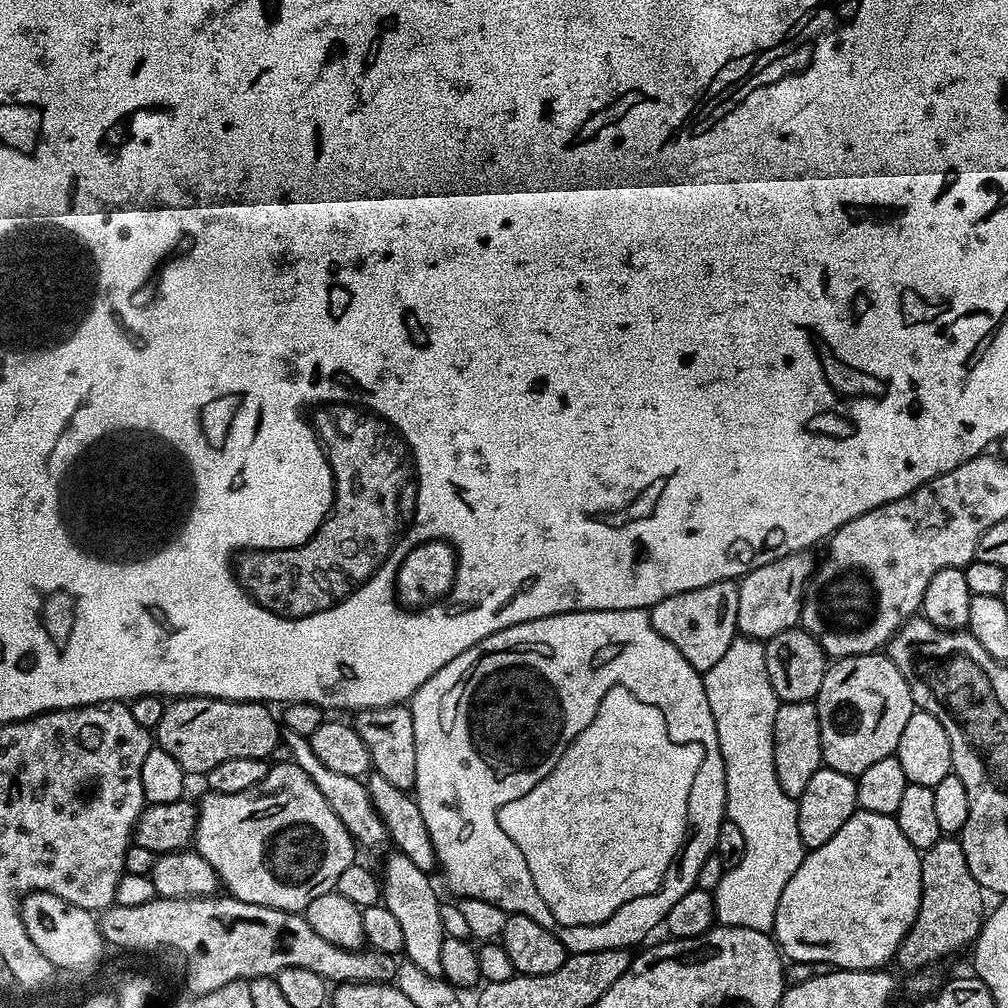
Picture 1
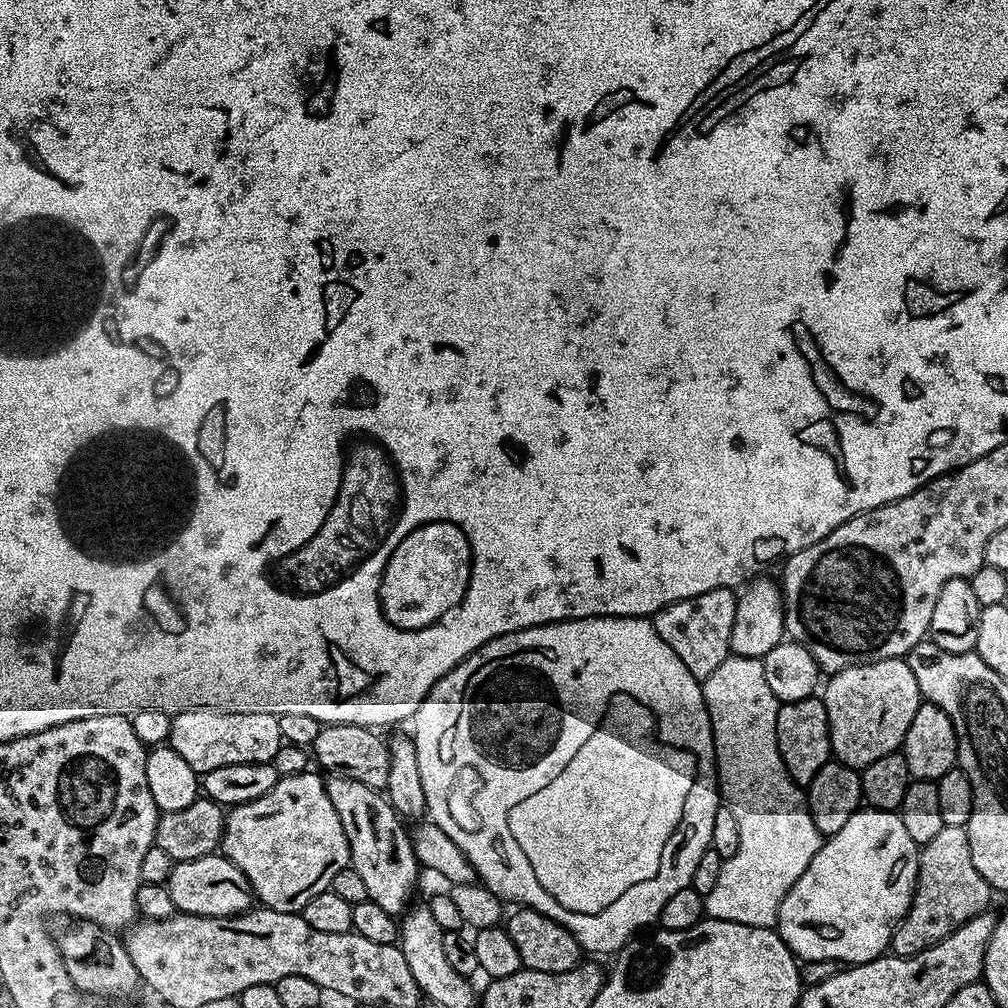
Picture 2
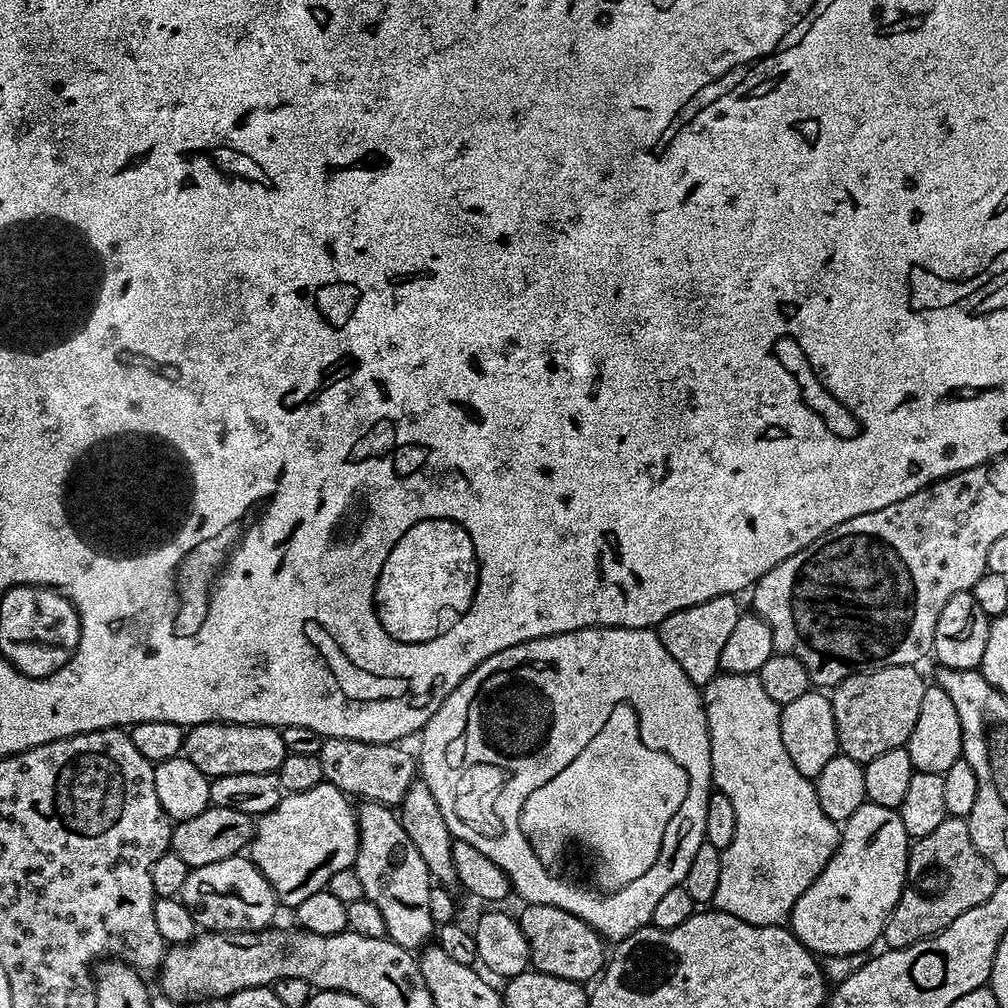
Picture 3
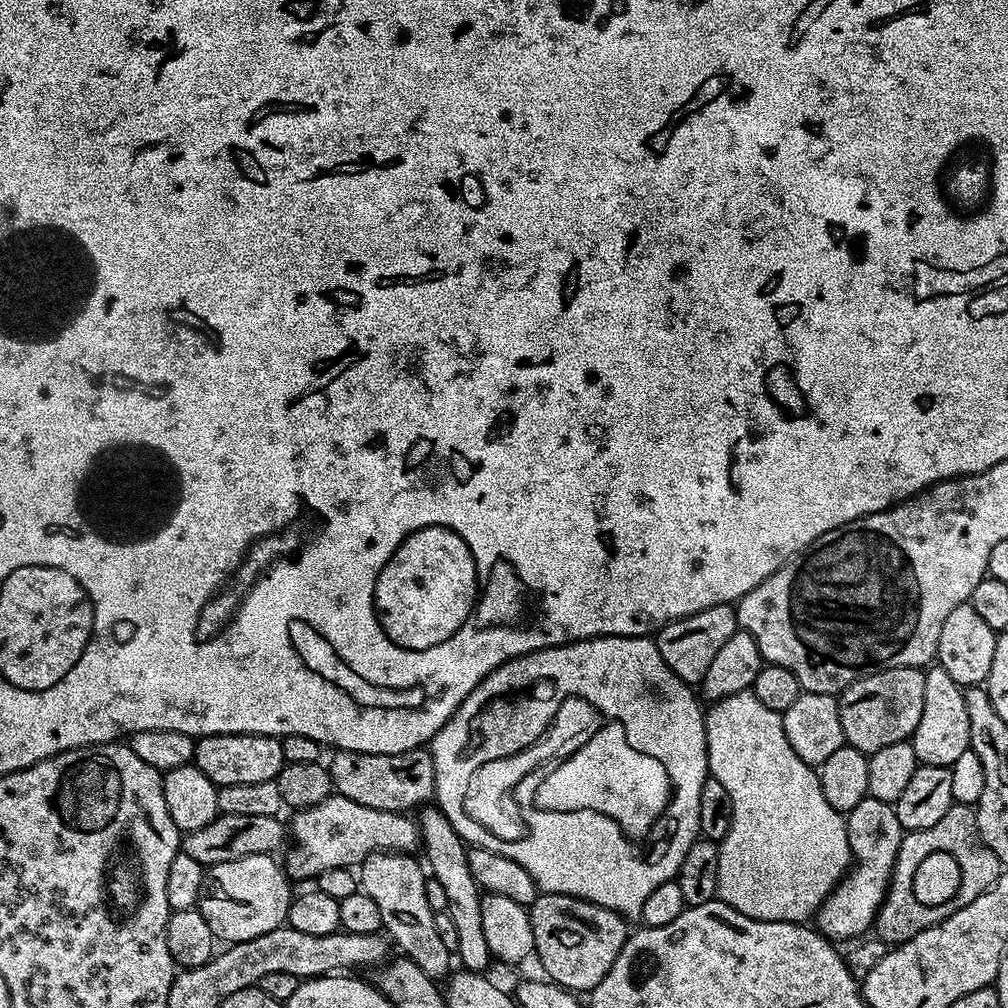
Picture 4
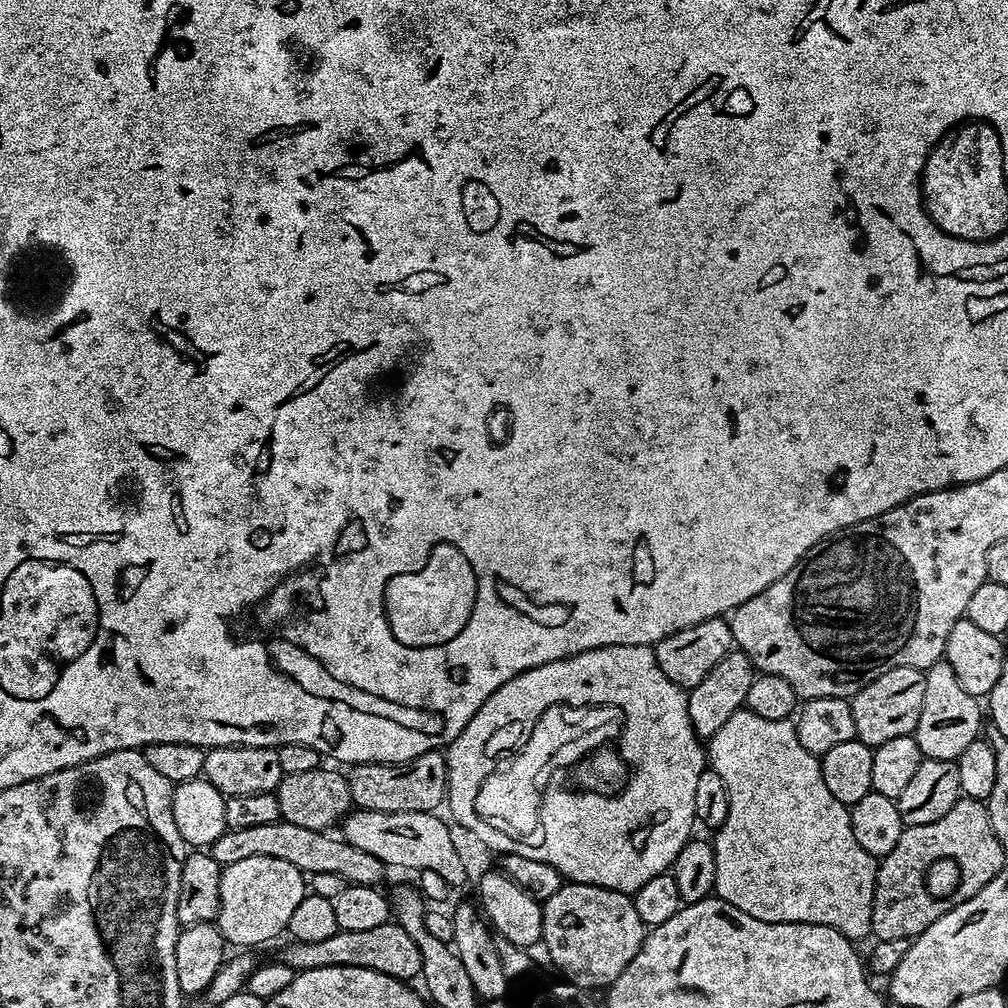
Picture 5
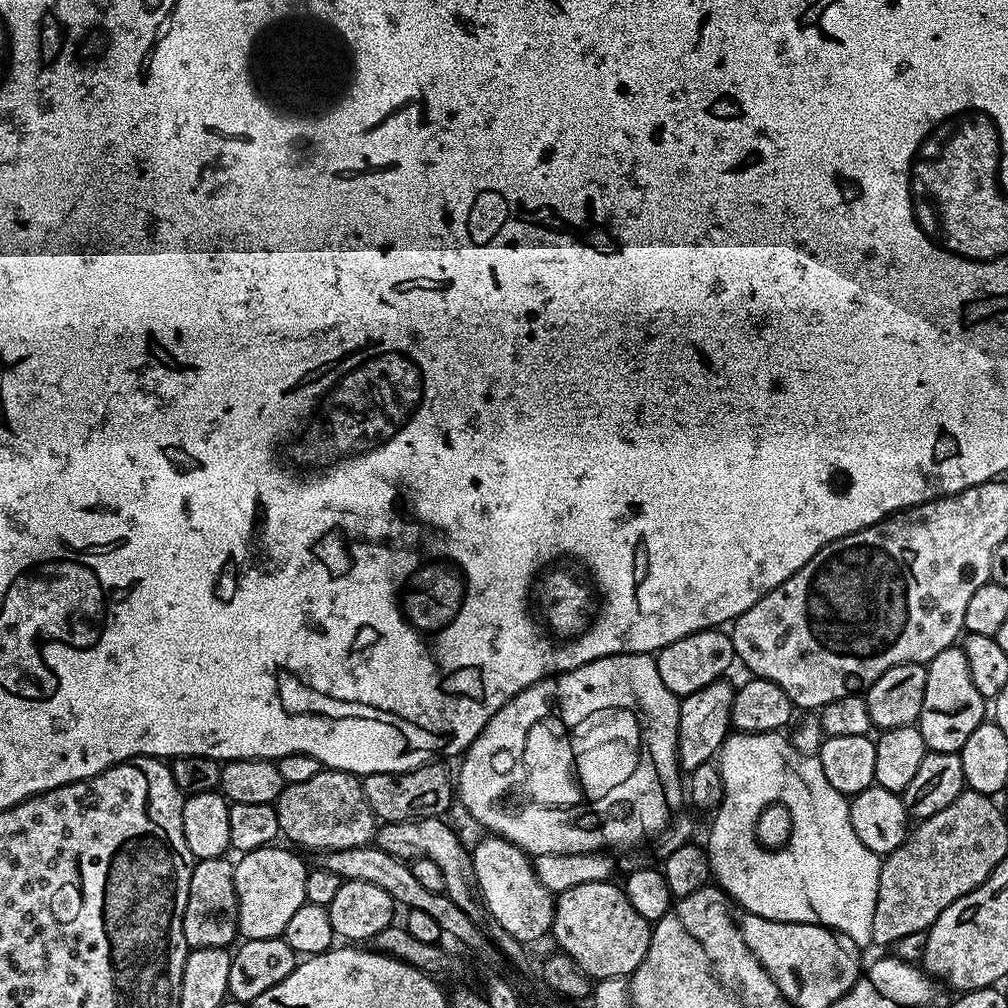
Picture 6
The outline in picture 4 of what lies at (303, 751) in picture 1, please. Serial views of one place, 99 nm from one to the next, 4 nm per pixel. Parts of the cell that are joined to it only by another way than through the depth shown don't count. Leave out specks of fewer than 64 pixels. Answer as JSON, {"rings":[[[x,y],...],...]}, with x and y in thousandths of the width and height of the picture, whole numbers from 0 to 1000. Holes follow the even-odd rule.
{"rings":[[[369,845],[356,858],[355,877],[364,889],[371,891],[375,904],[379,906],[380,924],[385,933],[393,940],[397,939],[404,951],[419,958],[427,971],[437,974],[449,963],[450,945],[442,942],[435,919],[431,919],[433,906],[427,895],[423,895],[423,861],[413,851],[403,845]]]}

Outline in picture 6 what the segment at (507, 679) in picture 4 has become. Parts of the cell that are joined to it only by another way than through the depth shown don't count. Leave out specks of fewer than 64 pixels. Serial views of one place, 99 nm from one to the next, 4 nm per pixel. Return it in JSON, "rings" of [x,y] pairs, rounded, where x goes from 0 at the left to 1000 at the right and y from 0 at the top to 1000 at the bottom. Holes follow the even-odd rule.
{"rings":[[[630,647],[630,648],[629,648],[629,649],[613,649],[613,650],[612,650],[612,651],[602,651],[602,652],[601,652],[601,653],[593,653],[593,654],[592,654],[592,655],[590,655],[590,656],[589,656],[589,657],[581,657],[581,661],[573,661],[573,665],[565,665],[565,666],[564,666],[564,667],[560,667],[560,668],[559,668],[559,669],[557,669],[557,671],[544,671],[544,672],[542,672],[542,673],[541,673],[541,675],[536,675],[536,676],[534,676],[534,677],[533,677],[533,678],[532,678],[532,679],[531,679],[531,680],[530,680],[530,681],[526,681],[526,682],[525,682],[525,683],[523,683],[523,684],[522,684],[522,685],[518,685],[518,686],[517,686],[517,687],[516,687],[516,688],[515,688],[515,688],[514,688],[514,689],[513,689],[513,690],[512,690],[512,691],[510,691],[510,692],[509,692],[509,694],[507,694],[507,695],[506,695],[506,696],[502,696],[502,700],[498,700],[498,704],[494,704],[494,708],[490,708],[490,712],[486,712],[486,716],[485,716],[485,717],[484,717],[484,718],[483,718],[483,719],[482,719],[482,720],[481,720],[481,721],[480,721],[480,723],[479,723],[479,724],[478,724],[478,728],[474,728],[474,732],[473,732],[473,733],[472,733],[472,735],[471,735],[471,736],[470,736],[470,737],[469,737],[469,738],[468,738],[468,739],[466,739],[466,741],[464,741],[464,745],[463,745],[463,746],[461,746],[461,747],[459,747],[459,750],[458,750],[458,753],[457,753],[457,754],[456,754],[456,755],[455,755],[455,757],[456,757],[456,756],[457,756],[457,758],[456,758],[456,766],[455,766],[455,762],[454,762],[454,794],[455,794],[455,797],[456,797],[456,794],[457,794],[457,796],[458,796],[458,797],[460,797],[460,802],[461,802],[461,804],[462,804],[462,805],[464,805],[464,806],[465,806],[465,808],[466,808],[466,809],[468,809],[468,810],[469,810],[469,812],[470,812],[470,813],[472,813],[472,813],[473,813],[473,815],[474,815],[474,816],[476,816],[476,817],[477,817],[477,819],[478,819],[478,820],[480,820],[480,821],[484,821],[484,822],[480,822],[480,823],[483,823],[483,824],[484,824],[484,825],[485,825],[485,826],[488,826],[488,827],[491,827],[491,828],[493,828],[493,829],[496,829],[496,830],[497,830],[497,831],[498,831],[498,832],[500,832],[500,833],[505,833],[505,835],[507,835],[507,836],[508,836],[508,837],[513,837],[513,838],[514,838],[514,839],[515,839],[515,841],[518,841],[518,842],[520,842],[520,844],[521,844],[521,845],[523,845],[523,846],[525,846],[525,847],[527,847],[527,848],[528,848],[528,849],[529,849],[529,850],[534,850],[534,849],[537,849],[537,848],[538,848],[538,847],[569,847],[569,846],[570,846],[570,845],[597,845],[597,844],[600,844],[600,843],[612,843],[612,842],[611,842],[611,841],[623,841],[623,840],[625,840],[625,839],[626,839],[626,837],[635,837],[635,836],[637,836],[637,835],[638,835],[638,833],[643,833],[643,832],[645,832],[645,831],[646,831],[646,829],[647,829],[647,832],[648,832],[648,831],[651,831],[651,830],[654,830],[654,828],[655,828],[655,826],[656,826],[656,825],[658,825],[658,824],[659,824],[659,822],[660,822],[660,821],[662,821],[662,820],[663,820],[663,818],[664,818],[664,817],[666,817],[666,816],[667,816],[667,814],[668,814],[668,813],[669,813],[669,805],[668,805],[668,806],[667,806],[667,802],[671,802],[671,801],[673,801],[673,800],[674,800],[674,798],[675,798],[675,790],[676,790],[676,794],[677,794],[677,767],[676,767],[676,764],[675,764],[675,752],[674,752],[674,750],[672,750],[672,748],[671,748],[671,741],[672,741],[672,740],[673,740],[673,704],[674,704],[674,703],[675,703],[675,694],[674,694],[674,693],[673,693],[673,692],[672,692],[672,690],[670,690],[670,688],[669,688],[669,688],[667,688],[667,687],[666,687],[666,686],[665,686],[665,685],[661,685],[661,677],[657,677],[657,669],[653,669],[653,661],[652,661],[652,660],[651,660],[651,652],[650,652],[650,650],[647,650],[647,649],[644,649],[644,648],[641,648],[641,647]],[[512,775],[515,775],[515,777],[518,777],[518,778],[520,778],[520,779],[522,779],[522,781],[524,781],[524,782],[540,782],[540,786],[544,786],[544,782],[576,782],[576,784],[577,784],[577,785],[579,785],[579,786],[580,786],[580,787],[581,787],[581,788],[587,788],[587,786],[599,786],[599,787],[597,787],[597,788],[596,788],[596,790],[595,790],[595,791],[593,791],[593,792],[592,792],[592,794],[587,794],[587,793],[584,793],[584,794],[583,794],[583,795],[582,795],[582,796],[580,796],[580,797],[577,797],[577,798],[570,798],[570,799],[569,799],[569,800],[565,800],[565,801],[564,801],[564,802],[563,802],[563,803],[562,803],[562,804],[561,804],[561,805],[560,805],[560,806],[548,806],[548,802],[508,802],[508,813],[504,813],[504,810],[500,810],[500,806],[496,806],[496,798],[488,798],[488,790],[492,790],[492,794],[496,794],[496,786],[500,786],[500,782],[501,782],[501,780],[502,780],[502,779],[503,779],[503,778],[505,778],[505,776],[512,776]]]}

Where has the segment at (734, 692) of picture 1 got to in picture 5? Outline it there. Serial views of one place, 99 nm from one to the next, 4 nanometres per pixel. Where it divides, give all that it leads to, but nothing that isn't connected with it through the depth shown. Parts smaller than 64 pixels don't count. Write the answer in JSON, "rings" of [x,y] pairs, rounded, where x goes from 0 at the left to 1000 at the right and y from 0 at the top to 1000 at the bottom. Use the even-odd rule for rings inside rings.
{"rings":[[[742,701],[724,708],[724,712],[717,717],[700,738],[700,750],[704,760],[720,776],[720,784],[724,788],[724,808],[720,808],[720,815],[715,821],[709,822],[708,829],[708,855],[710,856],[709,888],[715,893],[724,895],[724,899],[732,899],[736,907],[744,907],[744,911],[752,911],[756,915],[765,917],[818,917],[824,921],[830,921],[833,926],[846,935],[862,932],[865,929],[865,892],[867,891],[867,879],[869,878],[870,850],[855,843],[851,831],[847,831],[845,822],[845,807],[842,799],[831,796],[819,776],[815,772],[813,754],[792,736],[790,719],[785,713],[765,714],[764,712],[752,712]]]}

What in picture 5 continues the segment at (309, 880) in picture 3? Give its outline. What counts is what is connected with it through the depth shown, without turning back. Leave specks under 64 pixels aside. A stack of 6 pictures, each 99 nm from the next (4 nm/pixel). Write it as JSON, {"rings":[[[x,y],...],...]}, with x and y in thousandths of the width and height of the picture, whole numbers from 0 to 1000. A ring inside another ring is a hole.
{"rings":[[[362,802],[346,805],[339,814],[339,831],[347,835],[347,839],[355,839],[355,843],[363,843],[363,847],[371,847],[383,859],[389,857],[393,861],[406,861],[409,867],[416,867],[420,861],[431,863],[431,867],[438,867],[445,879],[452,879],[460,873],[460,853],[452,842],[452,833],[448,825],[436,813],[433,806],[368,806]]]}

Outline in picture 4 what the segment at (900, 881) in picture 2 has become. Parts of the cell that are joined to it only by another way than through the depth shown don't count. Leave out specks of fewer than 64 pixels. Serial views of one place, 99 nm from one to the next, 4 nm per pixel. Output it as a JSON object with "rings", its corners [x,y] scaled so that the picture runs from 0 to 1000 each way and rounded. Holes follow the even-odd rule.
{"rings":[[[858,792],[847,800],[845,806],[840,807],[839,813],[847,856],[842,860],[841,868],[815,895],[808,910],[809,920],[826,935],[848,934],[866,920],[869,904],[881,886],[885,860],[891,851],[891,839],[898,827],[897,820],[891,815],[888,801],[874,794]]]}

